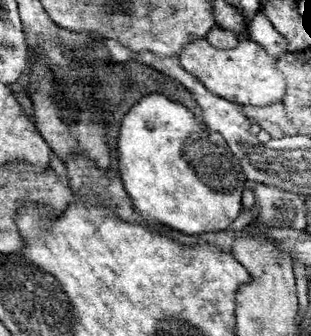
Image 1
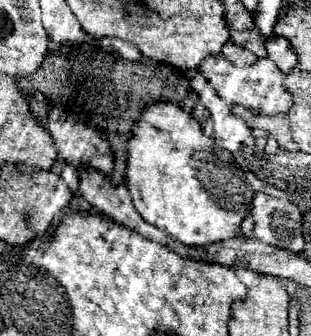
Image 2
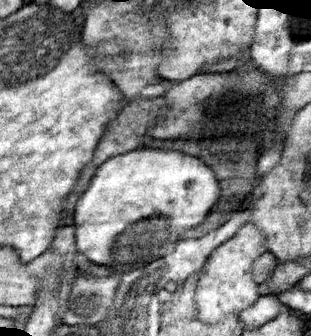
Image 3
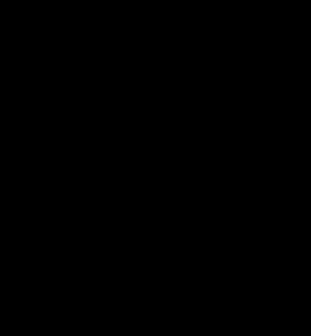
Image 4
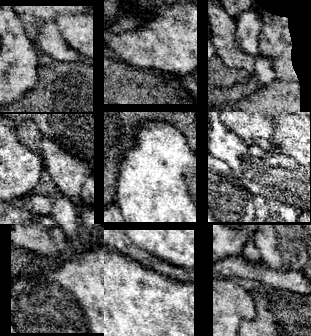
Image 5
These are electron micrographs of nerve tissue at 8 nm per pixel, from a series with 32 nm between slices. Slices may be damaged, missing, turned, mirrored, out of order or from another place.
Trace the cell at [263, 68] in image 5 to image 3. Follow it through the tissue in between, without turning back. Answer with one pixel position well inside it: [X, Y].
[264, 308]

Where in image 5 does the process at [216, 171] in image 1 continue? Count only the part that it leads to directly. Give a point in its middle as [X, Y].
[183, 204]

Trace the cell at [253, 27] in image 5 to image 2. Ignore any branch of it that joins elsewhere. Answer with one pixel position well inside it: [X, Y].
[269, 7]

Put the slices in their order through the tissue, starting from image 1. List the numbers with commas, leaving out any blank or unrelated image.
1, 3, 2, 5

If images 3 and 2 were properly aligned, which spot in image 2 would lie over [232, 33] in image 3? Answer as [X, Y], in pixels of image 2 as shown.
[5, 93]

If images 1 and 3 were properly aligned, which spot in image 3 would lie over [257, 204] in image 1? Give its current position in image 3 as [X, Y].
[96, 279]

